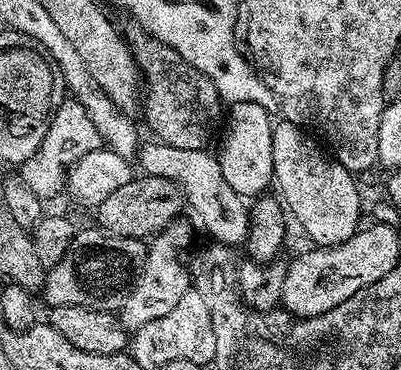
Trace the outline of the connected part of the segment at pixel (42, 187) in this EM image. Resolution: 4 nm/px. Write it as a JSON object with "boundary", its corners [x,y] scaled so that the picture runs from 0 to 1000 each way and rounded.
{"boundary":[[[167,270],[137,286],[95,408],[85,408],[85,419],[75,419],[75,430],[55,449],[55,486],[75,505],[75,516],[85,516],[85,527],[95,527],[102,538],[140,532],[150,519],[157,524],[165,511],[170,454],[195,430],[204,430],[204,419],[252,400],[254,392],[244,343],[234,343],[224,311],[214,311],[214,289],[204,289],[204,278],[195,270]]]}

